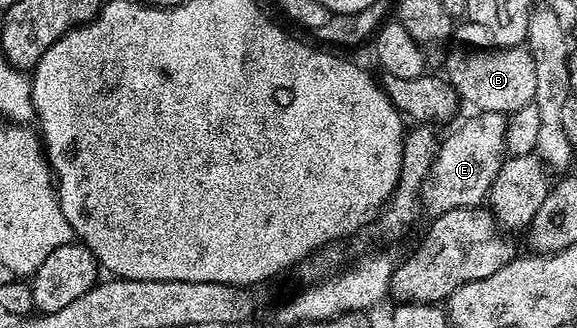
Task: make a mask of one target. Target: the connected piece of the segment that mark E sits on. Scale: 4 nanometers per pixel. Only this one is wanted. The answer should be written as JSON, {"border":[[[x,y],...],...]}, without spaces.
{"border":[[[480,111],[473,114],[451,135],[442,138],[437,158],[429,176],[421,185],[420,206],[436,217],[447,211],[479,207],[486,202],[491,185],[498,177],[499,169],[507,158],[506,129],[508,116],[499,111]]]}

